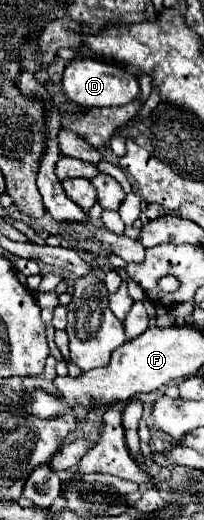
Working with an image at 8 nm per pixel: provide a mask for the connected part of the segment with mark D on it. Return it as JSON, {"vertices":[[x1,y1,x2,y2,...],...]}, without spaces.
{"vertices":[[77,57,69,61,63,71,61,91,79,107,113,107,113,105,127,105,139,97,139,83,137,77,125,71,119,65,97,61,89,57]]}

